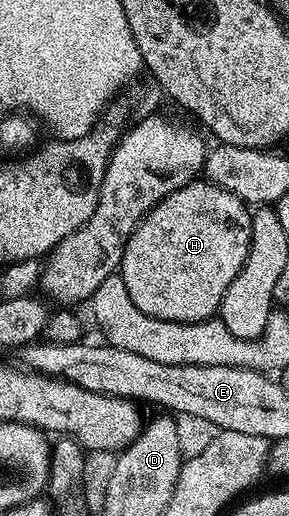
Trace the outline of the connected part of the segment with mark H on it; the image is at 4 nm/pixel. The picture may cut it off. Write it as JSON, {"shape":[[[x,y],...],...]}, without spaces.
{"shape":[[[207,179],[190,181],[180,189],[176,189],[170,195],[166,195],[166,199],[159,201],[158,204],[140,220],[140,226],[130,235],[128,246],[124,248],[124,257],[120,260],[120,268],[118,270],[118,273],[124,277],[126,285],[129,287],[138,307],[146,312],[148,316],[156,316],[162,320],[193,322],[215,318],[220,304],[224,302],[225,291],[230,287],[232,280],[240,274],[240,270],[244,268],[244,261],[248,258],[248,249],[252,246],[252,223],[254,217],[251,212],[249,214],[248,212],[250,212],[249,206],[243,198]]]}

